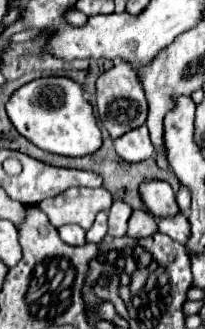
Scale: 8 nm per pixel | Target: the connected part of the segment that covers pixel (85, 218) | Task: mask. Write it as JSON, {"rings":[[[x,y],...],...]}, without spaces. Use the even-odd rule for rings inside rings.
{"rings":[[[72,187],[56,197],[48,197],[38,203],[38,207],[48,215],[50,223],[62,227],[66,223],[76,223],[82,229],[90,229],[100,211],[108,211],[112,205],[112,193],[104,187]]]}

